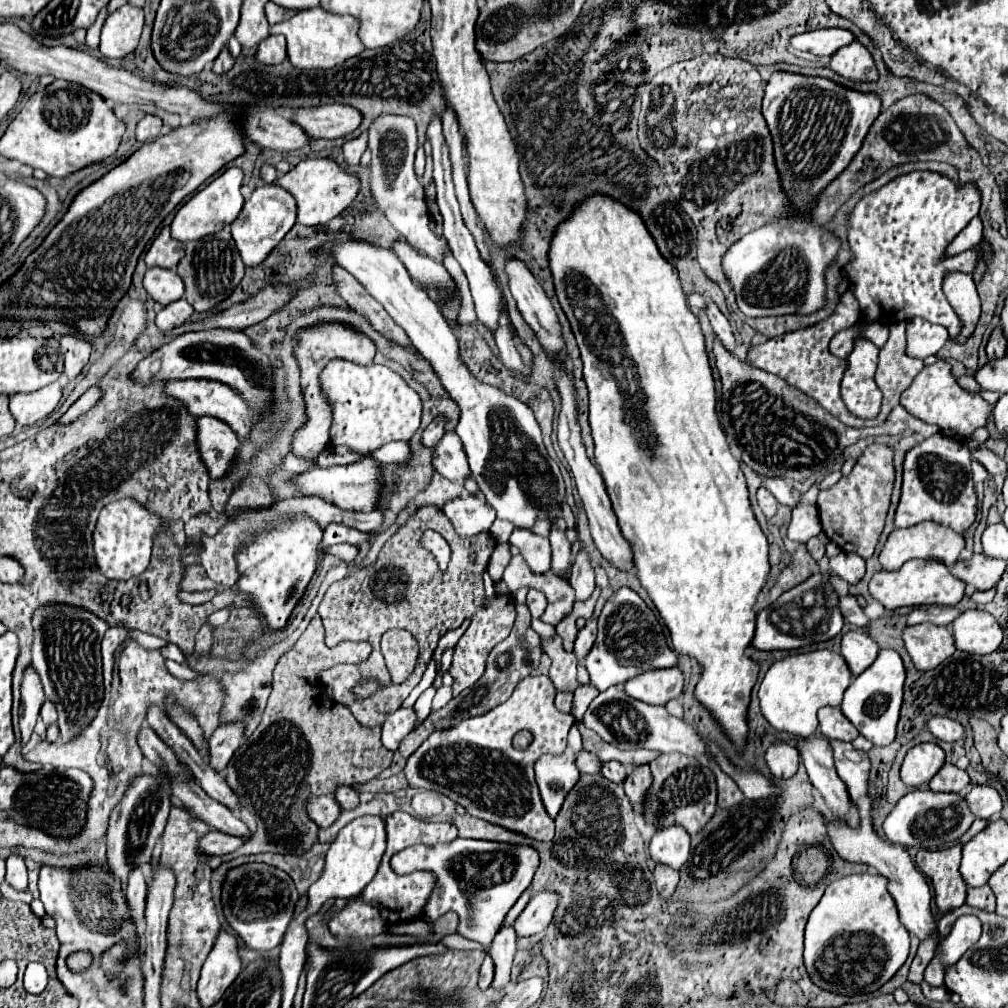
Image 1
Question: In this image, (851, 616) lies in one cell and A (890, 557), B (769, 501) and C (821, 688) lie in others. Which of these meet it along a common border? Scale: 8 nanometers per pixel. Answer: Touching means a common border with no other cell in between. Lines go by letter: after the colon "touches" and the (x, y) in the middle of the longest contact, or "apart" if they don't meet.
A: apart
B: apart
C: apart

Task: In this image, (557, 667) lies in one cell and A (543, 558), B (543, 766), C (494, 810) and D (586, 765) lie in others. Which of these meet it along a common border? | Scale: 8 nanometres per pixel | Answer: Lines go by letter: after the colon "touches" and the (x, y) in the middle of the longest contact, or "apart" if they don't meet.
A: apart
B: apart
C: touches (552, 683)
D: apart

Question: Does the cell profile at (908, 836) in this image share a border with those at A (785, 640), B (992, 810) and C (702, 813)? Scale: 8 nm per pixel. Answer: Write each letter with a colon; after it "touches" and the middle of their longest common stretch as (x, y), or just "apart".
A: apart
B: touches (968, 806)
C: apart

